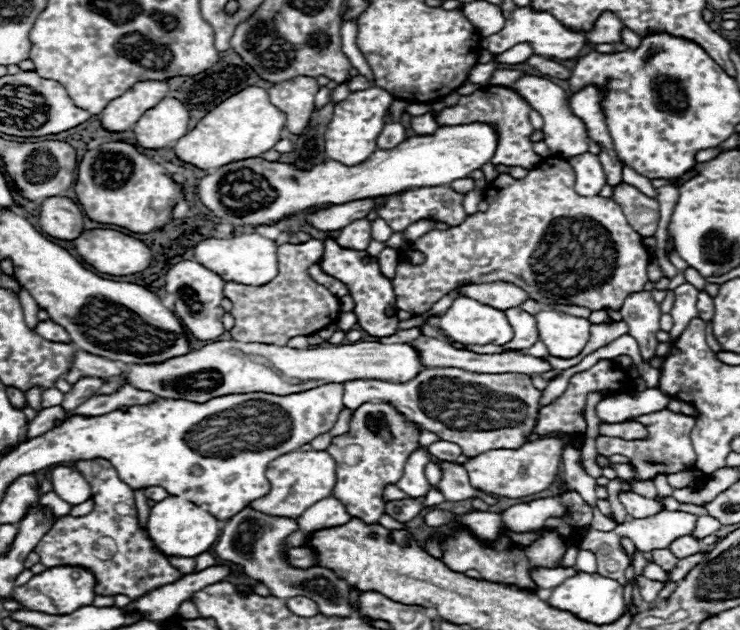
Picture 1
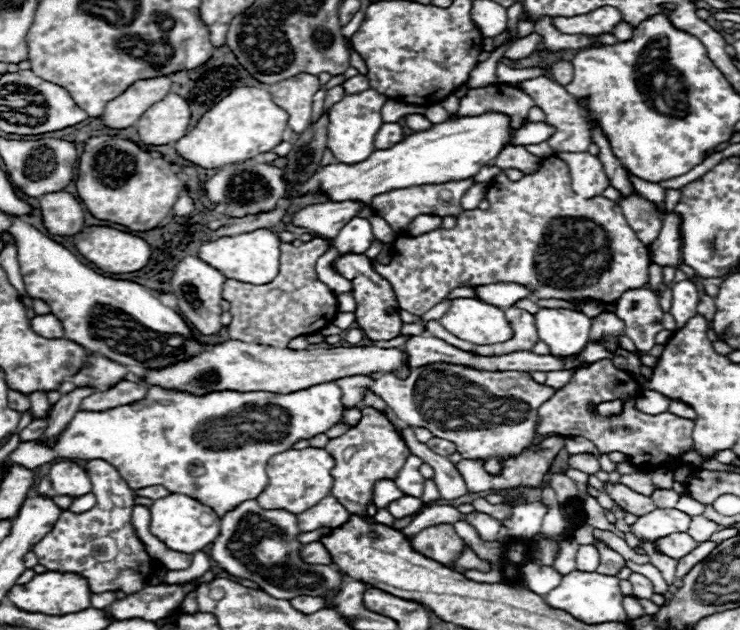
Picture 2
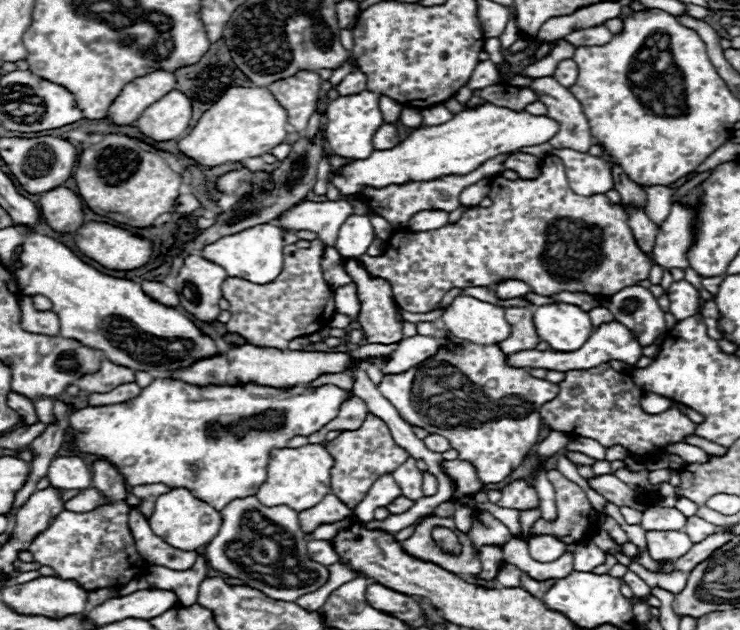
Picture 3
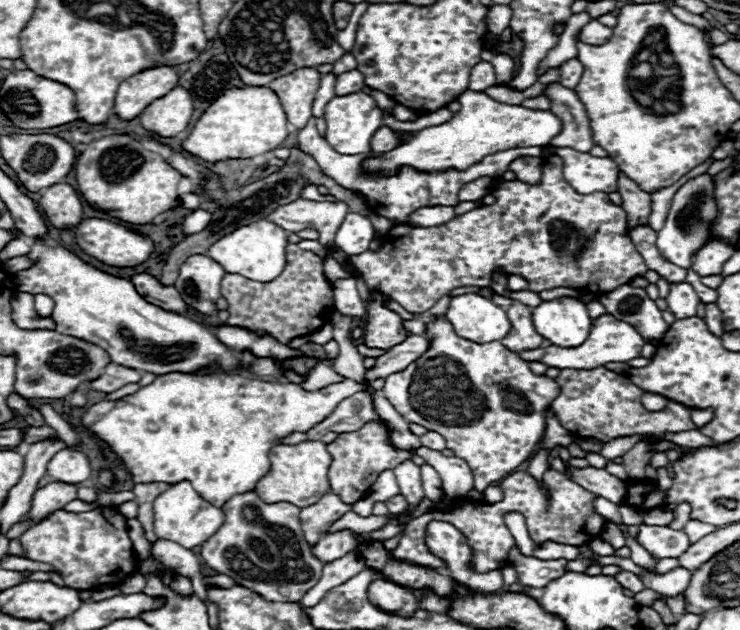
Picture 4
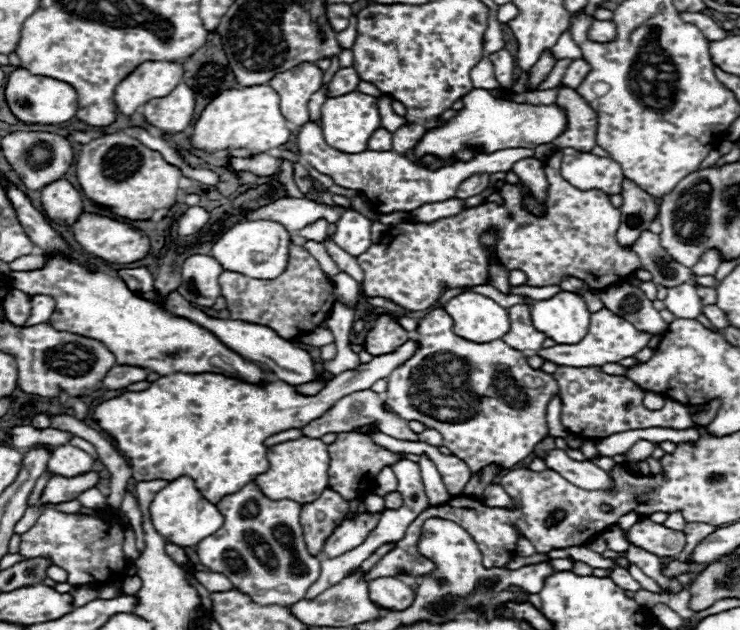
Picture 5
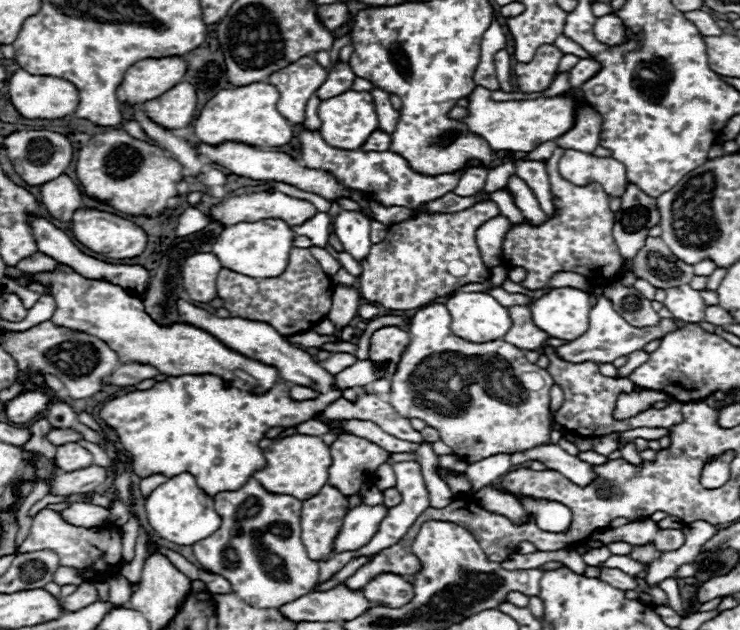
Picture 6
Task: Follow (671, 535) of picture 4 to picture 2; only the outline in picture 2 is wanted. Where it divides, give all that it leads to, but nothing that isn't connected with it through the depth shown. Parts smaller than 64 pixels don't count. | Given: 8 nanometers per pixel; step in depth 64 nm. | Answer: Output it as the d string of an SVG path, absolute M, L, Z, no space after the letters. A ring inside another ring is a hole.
M678 532L674 536L666 536L666 540L658 542L658 548L664 554L668 554L670 558L676 558L676 560L680 560L686 554L690 554L696 546L698 546L698 542L694 538L690 538L686 532Z

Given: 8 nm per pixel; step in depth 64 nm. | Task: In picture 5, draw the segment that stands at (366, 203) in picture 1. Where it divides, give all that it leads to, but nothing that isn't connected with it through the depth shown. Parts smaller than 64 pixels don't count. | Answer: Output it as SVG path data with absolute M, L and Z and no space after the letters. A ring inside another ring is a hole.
M280 198L268 206L262 206L250 214L250 220L274 220L284 224L288 232L296 232L304 226L314 224L316 220L324 218L328 224L336 224L342 216L342 206L328 206L318 204L308 198Z

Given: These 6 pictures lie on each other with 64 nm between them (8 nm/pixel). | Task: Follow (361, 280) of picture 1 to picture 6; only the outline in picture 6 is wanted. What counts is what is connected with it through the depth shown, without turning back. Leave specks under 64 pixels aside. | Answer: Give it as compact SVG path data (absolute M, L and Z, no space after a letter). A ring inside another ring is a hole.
M384 326L370 338L370 360L372 362L400 362L404 348L410 344L410 334L398 326Z

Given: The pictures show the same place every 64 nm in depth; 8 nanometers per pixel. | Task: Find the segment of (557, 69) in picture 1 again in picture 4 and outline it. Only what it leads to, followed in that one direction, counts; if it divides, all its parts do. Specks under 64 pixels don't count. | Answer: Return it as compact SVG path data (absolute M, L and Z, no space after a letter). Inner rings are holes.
M574 58L574 60L568 60L562 64L560 68L560 84L566 86L566 88L574 88L582 76L582 64Z

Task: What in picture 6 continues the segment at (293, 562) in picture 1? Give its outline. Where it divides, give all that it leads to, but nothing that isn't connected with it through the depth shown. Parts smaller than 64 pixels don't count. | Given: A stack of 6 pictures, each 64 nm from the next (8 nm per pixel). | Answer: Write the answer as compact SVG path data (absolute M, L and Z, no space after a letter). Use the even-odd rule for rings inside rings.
M356 506L352 510L348 510L346 520L342 522L342 528L334 540L334 548L332 552L340 554L340 552L348 552L354 548L360 548L362 544L368 544L370 538L374 536L374 532L378 530L378 524L382 522L382 518L386 516L386 506Z

